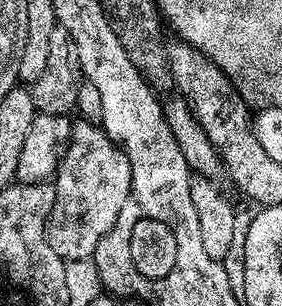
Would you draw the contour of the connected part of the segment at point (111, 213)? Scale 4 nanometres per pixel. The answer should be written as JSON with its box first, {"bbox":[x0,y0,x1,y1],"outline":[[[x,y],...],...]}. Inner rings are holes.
{"bbox":[47,120,131,262],"outline":[[[77,120],[72,127],[69,141],[75,144],[71,150],[74,166],[69,160],[62,161],[55,175],[57,199],[55,208],[51,208],[47,231],[49,247],[65,262],[92,258],[99,240],[111,232],[131,192],[131,168],[124,149],[112,142],[100,125]],[[85,150],[109,150],[109,155],[105,162],[101,158],[89,158],[85,162]]]}

